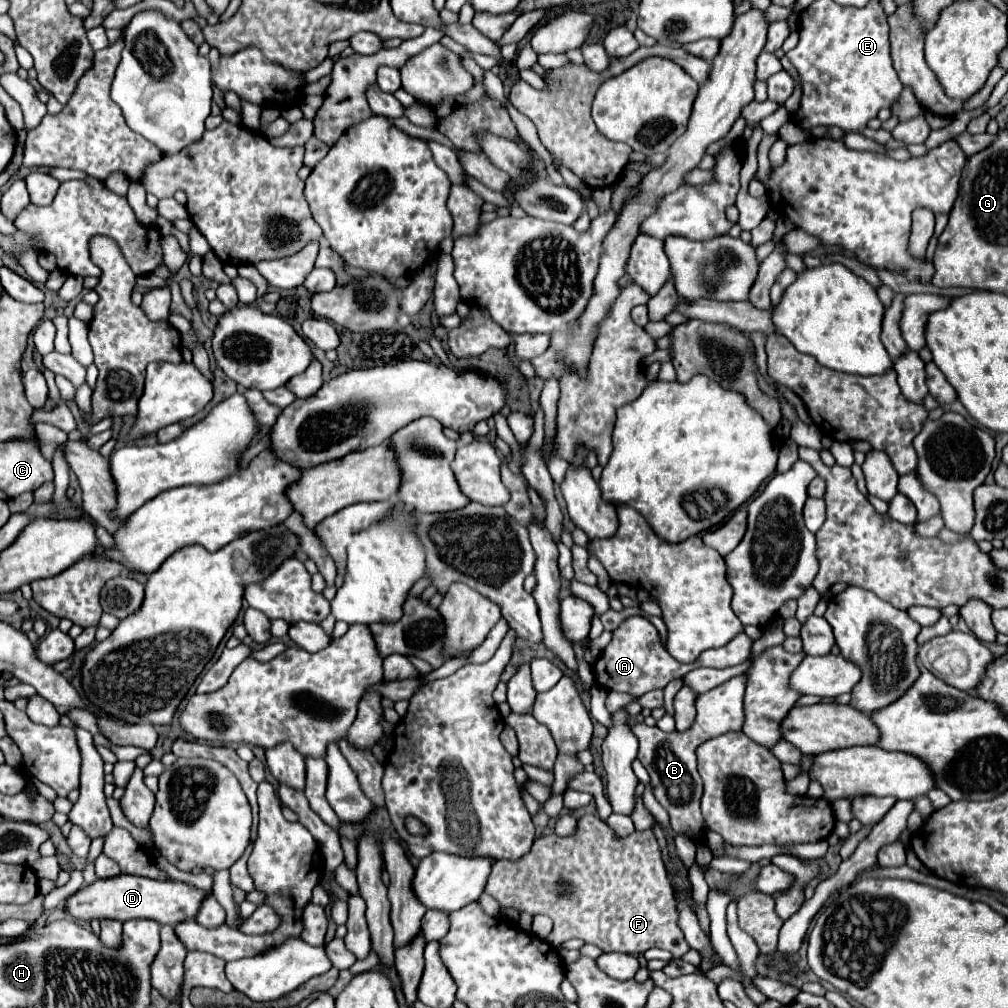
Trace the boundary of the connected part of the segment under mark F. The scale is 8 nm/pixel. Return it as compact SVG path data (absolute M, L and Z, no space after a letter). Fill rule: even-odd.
M585 815L579 819L573 835L541 835L535 839L531 853L521 857L521 861L495 861L485 885L485 893L497 899L503 909L515 909L517 913L527 911L531 917L551 917L553 929L543 941L551 943L553 947L559 947L567 939L583 939L603 951L619 953L645 953L651 947L659 947L671 951L673 957L683 957L691 949L679 927L677 901L671 895L671 887L665 877L665 863L661 859L661 849L653 829L619 837L597 815Z

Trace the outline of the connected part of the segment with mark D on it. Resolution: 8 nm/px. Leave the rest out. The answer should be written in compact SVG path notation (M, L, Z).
M117 875L107 879L97 879L91 885L85 885L77 893L65 899L65 909L79 921L93 919L155 919L161 925L177 925L189 917L197 915L201 899L207 891L191 887L179 881L155 881L135 875Z

